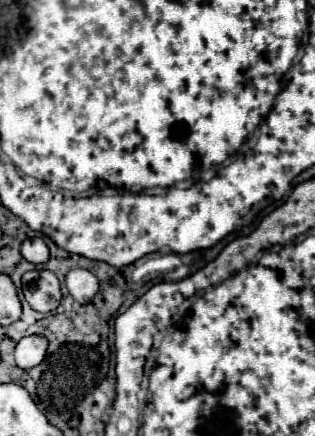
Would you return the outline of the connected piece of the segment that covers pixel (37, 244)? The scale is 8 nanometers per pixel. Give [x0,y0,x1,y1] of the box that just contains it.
[21,237,49,265]

